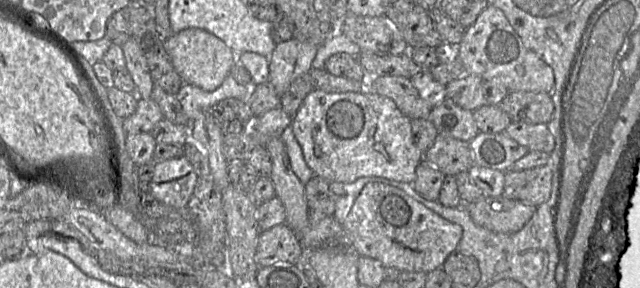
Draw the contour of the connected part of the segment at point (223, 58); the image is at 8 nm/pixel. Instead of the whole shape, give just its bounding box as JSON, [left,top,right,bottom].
[164,28,237,91]

